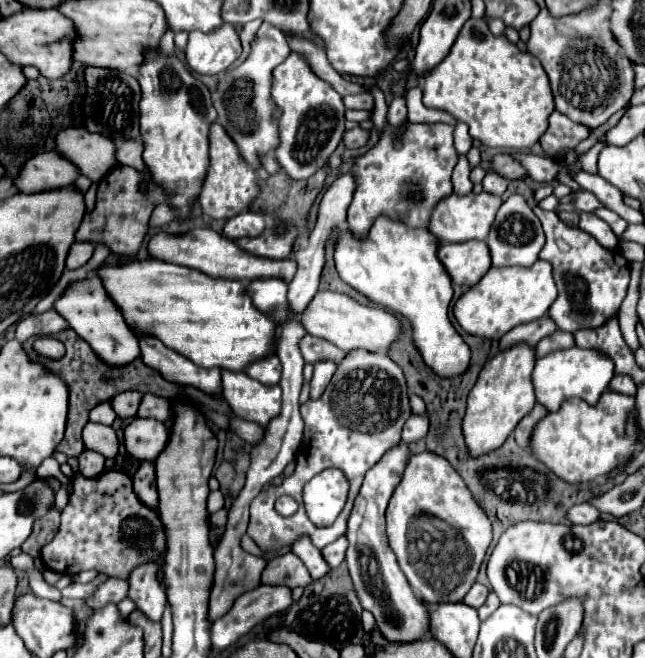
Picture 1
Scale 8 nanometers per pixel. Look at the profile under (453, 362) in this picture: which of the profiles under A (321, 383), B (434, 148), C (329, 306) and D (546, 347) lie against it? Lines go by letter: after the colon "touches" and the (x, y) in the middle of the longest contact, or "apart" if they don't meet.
A: apart
B: touches (375, 220)
C: touches (388, 310)
D: apart

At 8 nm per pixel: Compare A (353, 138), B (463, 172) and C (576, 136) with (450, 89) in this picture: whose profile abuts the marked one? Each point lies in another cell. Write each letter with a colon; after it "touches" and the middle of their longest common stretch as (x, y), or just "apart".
A: apart
B: apart
C: touches (547, 127)

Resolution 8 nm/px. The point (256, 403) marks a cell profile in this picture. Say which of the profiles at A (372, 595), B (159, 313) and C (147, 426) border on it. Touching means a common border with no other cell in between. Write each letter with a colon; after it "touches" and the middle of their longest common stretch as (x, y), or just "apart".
A: apart
B: touches (233, 371)
C: apart

